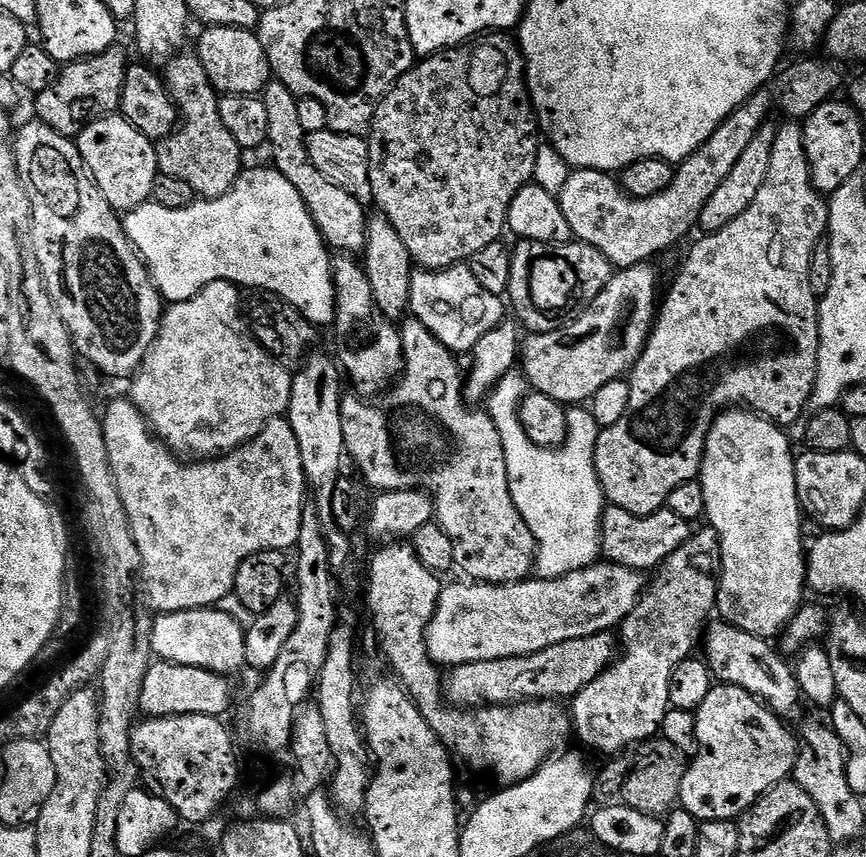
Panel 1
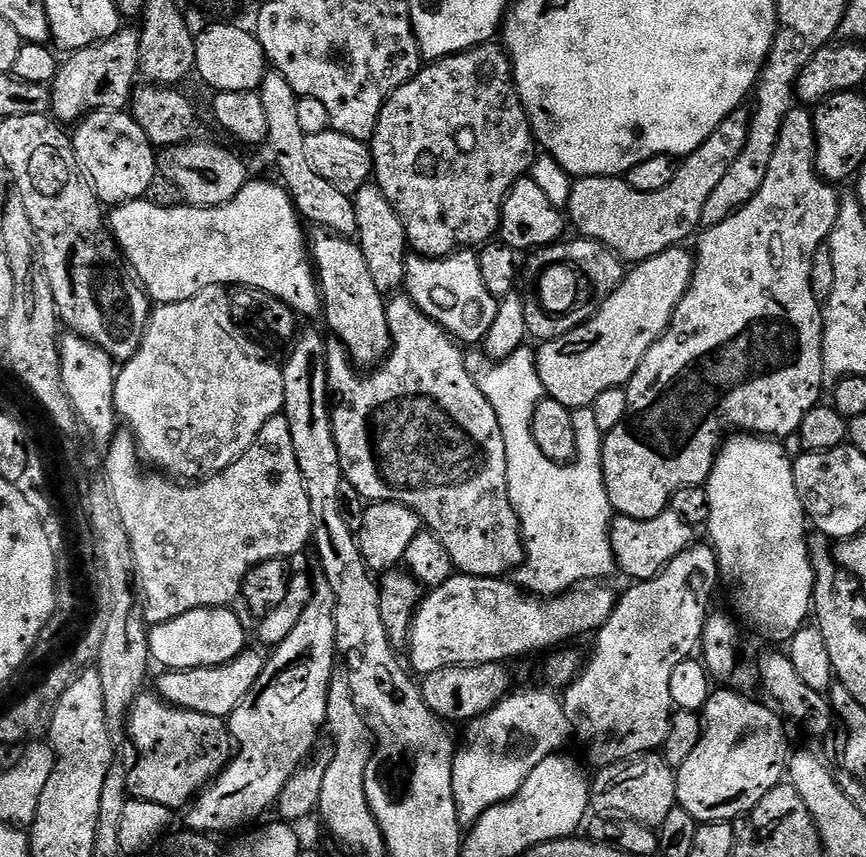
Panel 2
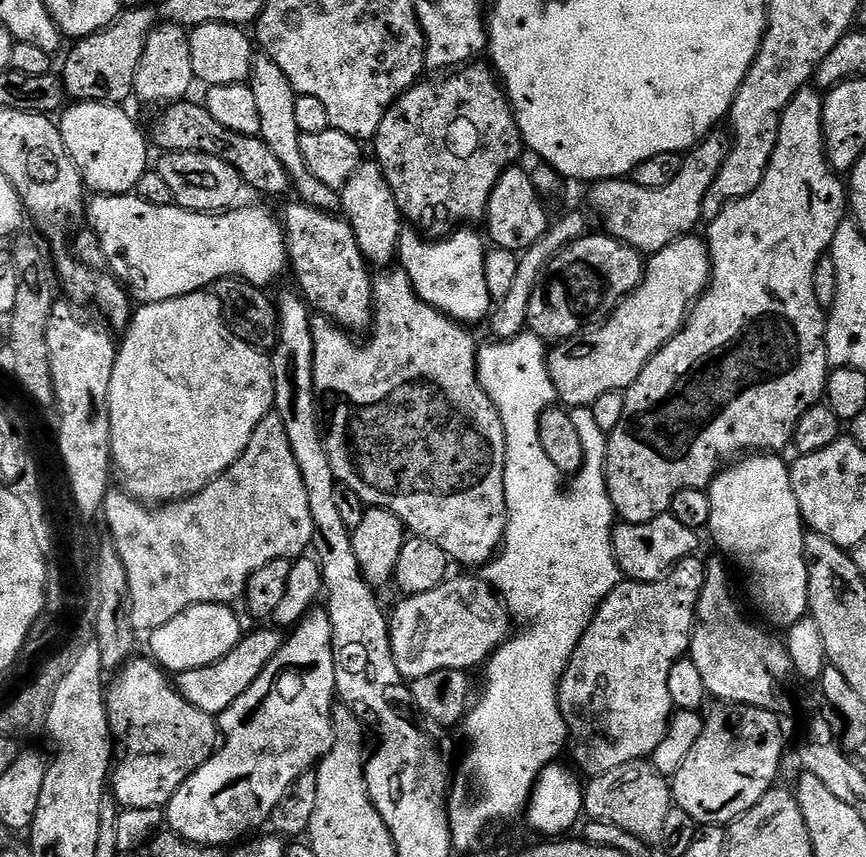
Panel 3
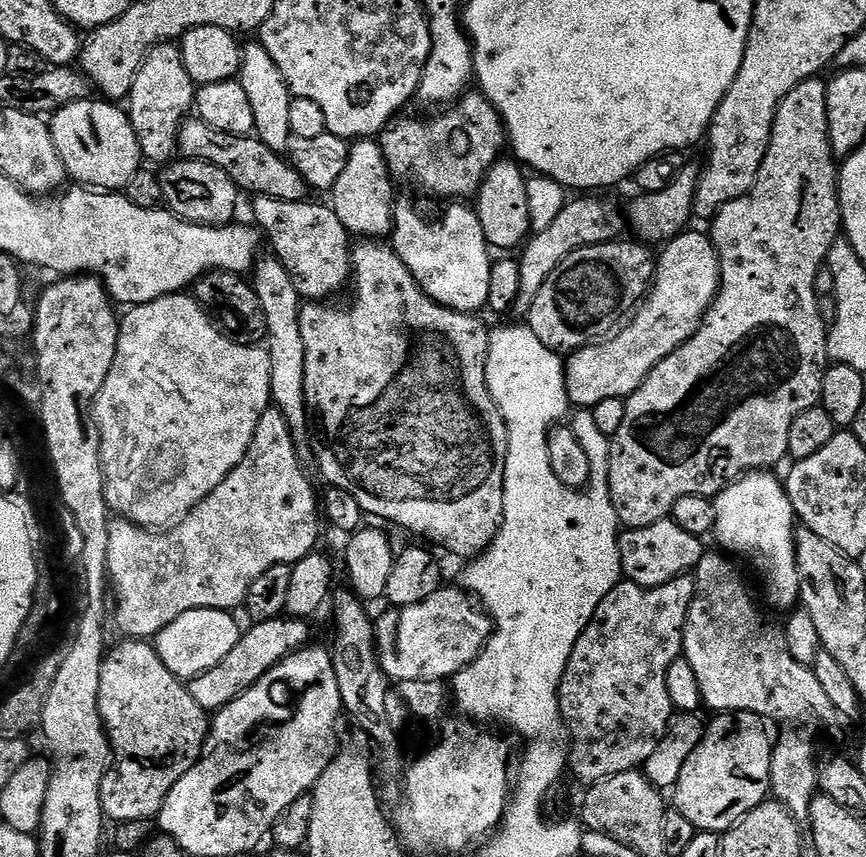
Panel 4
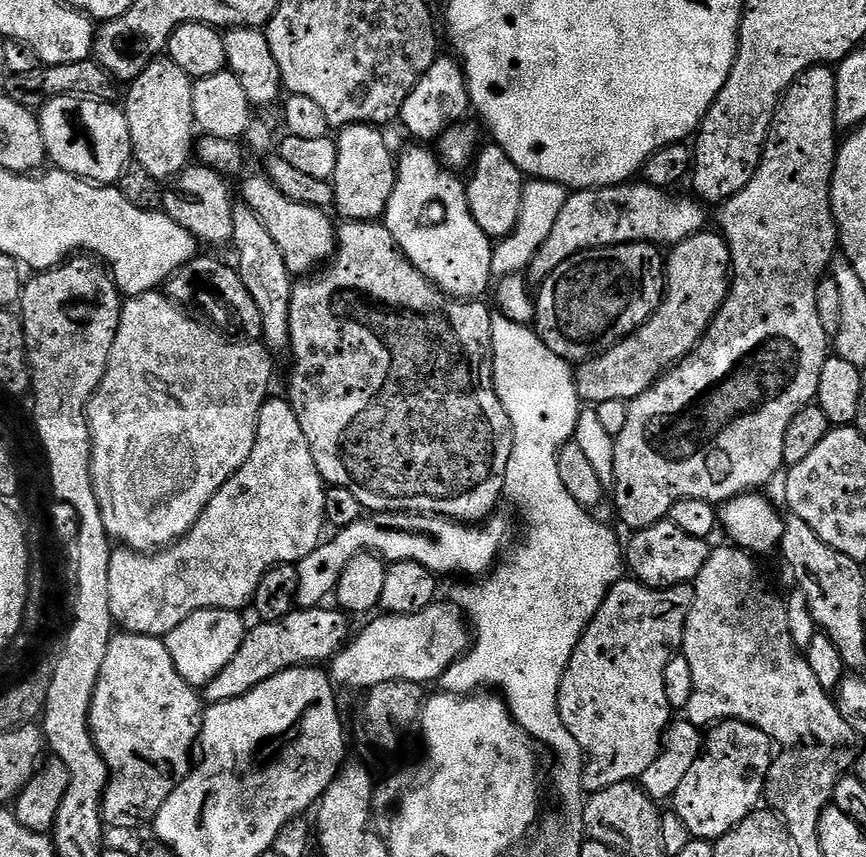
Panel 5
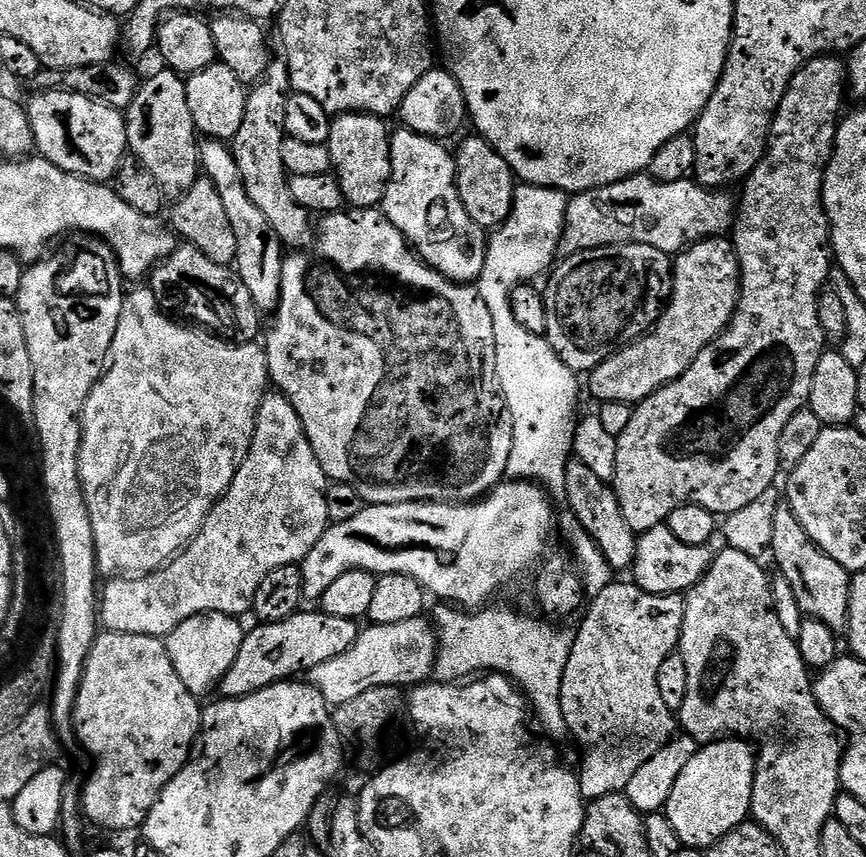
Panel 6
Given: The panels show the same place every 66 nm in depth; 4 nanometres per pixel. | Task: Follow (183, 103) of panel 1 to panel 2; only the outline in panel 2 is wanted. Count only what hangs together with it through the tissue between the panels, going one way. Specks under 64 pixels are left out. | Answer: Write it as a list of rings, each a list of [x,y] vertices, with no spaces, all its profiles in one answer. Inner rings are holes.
[[[176,144],[156,157],[159,175],[165,176],[184,196],[184,204],[197,208],[217,208],[230,202],[250,179],[248,168],[228,148],[220,144]]]

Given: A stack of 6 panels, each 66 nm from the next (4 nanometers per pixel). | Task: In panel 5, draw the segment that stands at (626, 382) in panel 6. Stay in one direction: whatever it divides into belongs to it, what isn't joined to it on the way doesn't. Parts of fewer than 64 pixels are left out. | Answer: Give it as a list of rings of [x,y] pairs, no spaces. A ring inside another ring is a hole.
[[[705,230],[675,245],[666,256],[666,291],[660,309],[653,312],[652,317],[637,332],[630,334],[600,356],[593,356],[591,360],[583,361],[575,369],[576,396],[579,399],[589,400],[589,405],[592,406],[615,400],[631,402],[641,396],[659,376],[663,376],[672,365],[689,356],[698,347],[700,339],[712,325],[712,319],[716,317],[716,312],[728,296],[731,267],[732,255],[728,243],[719,231]]]

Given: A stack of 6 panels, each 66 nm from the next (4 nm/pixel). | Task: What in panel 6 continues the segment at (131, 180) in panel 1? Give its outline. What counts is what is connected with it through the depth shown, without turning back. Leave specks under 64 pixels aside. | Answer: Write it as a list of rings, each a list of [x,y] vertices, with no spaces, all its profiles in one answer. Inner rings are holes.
[[[40,90],[35,95],[26,104],[35,151],[63,172],[86,180],[111,181],[125,163],[128,152],[125,113],[77,92]]]

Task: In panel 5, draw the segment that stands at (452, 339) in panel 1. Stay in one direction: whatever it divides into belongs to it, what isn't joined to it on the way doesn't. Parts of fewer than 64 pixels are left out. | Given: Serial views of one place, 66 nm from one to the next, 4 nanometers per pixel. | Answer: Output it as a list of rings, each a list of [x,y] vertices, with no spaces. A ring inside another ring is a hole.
[[[416,146],[420,148],[408,148],[404,153],[399,153],[396,160],[396,185],[394,190],[390,194],[390,202],[386,206],[382,217],[382,223],[386,230],[390,230],[390,234],[394,238],[394,242],[402,250],[404,257],[413,264],[415,268],[419,270],[424,277],[432,284],[435,284],[437,288],[440,288],[448,296],[452,296],[455,300],[475,300],[483,297],[483,292],[489,291],[490,285],[494,280],[494,273],[492,271],[492,250],[494,247],[493,237],[486,235],[482,230],[482,226],[478,226],[478,222],[474,222],[474,218],[470,214],[470,206],[468,205],[468,190],[463,179],[459,180],[455,171],[449,170],[440,163],[437,153],[435,151],[427,152],[427,147]]]

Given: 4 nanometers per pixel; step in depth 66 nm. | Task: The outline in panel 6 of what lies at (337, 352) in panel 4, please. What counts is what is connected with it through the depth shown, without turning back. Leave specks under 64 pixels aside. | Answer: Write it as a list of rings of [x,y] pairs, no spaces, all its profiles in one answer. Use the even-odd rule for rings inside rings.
[[[379,207],[352,208],[351,210],[342,212],[333,212],[332,215],[323,217],[319,221],[318,231],[315,233],[310,246],[285,255],[284,265],[282,266],[280,304],[276,307],[274,319],[276,321],[273,322],[272,329],[268,332],[268,344],[265,343],[263,345],[264,353],[268,359],[268,379],[274,385],[275,391],[279,395],[286,397],[290,402],[290,406],[294,406],[294,410],[298,410],[298,418],[302,418],[302,426],[306,430],[306,438],[310,438],[310,446],[314,450],[314,458],[318,458],[318,462],[322,466],[322,470],[328,475],[329,481],[352,484],[354,490],[358,490],[358,494],[362,494],[365,505],[368,506],[373,504],[409,504],[410,502],[418,502],[419,500],[433,500],[436,504],[470,504],[487,496],[497,484],[501,483],[508,476],[508,463],[510,462],[514,426],[512,425],[512,415],[504,401],[504,395],[500,393],[500,383],[496,380],[494,318],[490,314],[486,302],[482,302],[479,287],[473,286],[472,284],[455,284],[453,280],[447,280],[441,272],[431,268],[425,260],[421,260],[416,249],[392,225],[390,218],[384,216],[383,211]]]

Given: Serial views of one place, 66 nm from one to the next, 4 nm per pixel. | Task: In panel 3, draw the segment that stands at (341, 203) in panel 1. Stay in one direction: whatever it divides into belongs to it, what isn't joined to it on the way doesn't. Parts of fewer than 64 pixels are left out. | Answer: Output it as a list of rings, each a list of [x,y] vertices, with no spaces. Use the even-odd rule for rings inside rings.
[[[260,54],[252,61],[252,74],[250,83],[254,90],[254,99],[258,106],[258,118],[260,119],[260,139],[274,150],[278,162],[286,166],[288,177],[292,180],[295,199],[301,204],[317,208],[322,212],[335,213],[340,208],[339,191],[314,178],[310,170],[304,166],[304,159],[300,153],[300,138],[302,133],[298,130],[298,122],[294,119],[294,102],[296,91],[290,86],[286,74],[273,62],[269,56]]]

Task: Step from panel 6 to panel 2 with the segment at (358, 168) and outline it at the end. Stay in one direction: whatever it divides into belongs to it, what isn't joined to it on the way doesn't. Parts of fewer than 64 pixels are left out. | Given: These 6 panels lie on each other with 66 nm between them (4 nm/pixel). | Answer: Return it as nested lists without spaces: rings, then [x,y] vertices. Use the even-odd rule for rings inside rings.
[[[375,182],[362,185],[352,197],[352,201],[356,219],[355,239],[366,258],[366,266],[374,278],[374,286],[378,286],[378,290],[385,294],[392,294],[403,289],[410,249],[406,230],[402,226],[402,218],[398,218],[394,206],[390,206],[390,202],[386,202],[382,190]]]

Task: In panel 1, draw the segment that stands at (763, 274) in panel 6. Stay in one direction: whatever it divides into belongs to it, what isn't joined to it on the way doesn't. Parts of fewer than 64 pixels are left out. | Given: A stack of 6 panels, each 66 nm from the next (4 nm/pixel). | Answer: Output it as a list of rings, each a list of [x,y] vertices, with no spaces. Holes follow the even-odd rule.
[[[784,122],[776,129],[774,151],[770,153],[770,171],[766,174],[766,182],[762,182],[762,190],[754,197],[754,202],[739,218],[734,218],[730,226],[722,226],[722,230],[701,235],[700,241],[688,252],[684,265],[680,268],[680,277],[672,284],[668,292],[668,301],[661,303],[658,315],[652,326],[652,333],[644,344],[642,354],[632,367],[627,377],[630,386],[630,406],[626,406],[626,414],[614,422],[614,426],[599,429],[594,450],[594,466],[598,482],[604,491],[604,499],[613,508],[630,510],[635,516],[649,516],[659,512],[667,505],[670,494],[682,486],[682,482],[690,482],[700,475],[706,438],[712,423],[719,413],[733,407],[743,406],[745,409],[765,416],[774,424],[787,426],[794,424],[805,415],[808,400],[816,385],[818,370],[818,342],[820,341],[820,310],[818,298],[814,290],[810,290],[808,275],[810,262],[817,244],[825,239],[828,231],[828,200],[812,185],[810,166],[806,162],[806,146],[804,145],[804,125],[800,122]]]

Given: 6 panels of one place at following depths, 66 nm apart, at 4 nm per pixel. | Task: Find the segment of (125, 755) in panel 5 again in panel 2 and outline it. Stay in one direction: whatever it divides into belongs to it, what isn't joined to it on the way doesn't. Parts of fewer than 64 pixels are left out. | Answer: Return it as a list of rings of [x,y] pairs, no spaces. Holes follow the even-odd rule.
[[[141,694],[133,702],[126,725],[136,748],[136,761],[128,770],[128,795],[133,800],[158,802],[158,806],[184,810],[232,761],[232,733],[221,717],[173,708],[159,695],[148,695]]]

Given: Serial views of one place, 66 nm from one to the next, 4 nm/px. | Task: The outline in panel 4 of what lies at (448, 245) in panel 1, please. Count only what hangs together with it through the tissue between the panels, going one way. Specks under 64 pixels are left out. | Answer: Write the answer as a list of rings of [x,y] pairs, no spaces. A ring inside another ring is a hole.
[[[472,90],[460,97],[455,104],[445,107],[441,116],[428,120],[393,119],[392,123],[380,133],[378,143],[384,152],[388,169],[397,181],[409,180],[416,188],[421,188],[428,196],[445,196],[445,201],[457,198],[475,197],[480,191],[486,174],[501,159],[506,148],[506,129],[500,112],[479,91]]]

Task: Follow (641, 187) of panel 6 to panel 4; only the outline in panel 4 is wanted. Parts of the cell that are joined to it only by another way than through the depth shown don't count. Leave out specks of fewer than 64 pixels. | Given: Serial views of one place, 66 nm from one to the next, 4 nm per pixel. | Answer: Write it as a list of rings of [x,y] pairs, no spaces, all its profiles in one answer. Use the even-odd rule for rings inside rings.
[[[596,194],[581,196],[584,196],[581,200],[569,199],[562,214],[558,214],[558,218],[554,218],[554,222],[546,226],[546,230],[536,232],[519,253],[522,282],[518,289],[514,312],[515,315],[520,315],[520,318],[527,317],[530,306],[534,306],[534,298],[538,298],[538,290],[546,286],[546,278],[550,278],[550,274],[554,274],[554,270],[558,270],[558,266],[562,266],[562,262],[566,262],[566,258],[570,258],[574,250],[608,244],[611,240],[619,240],[625,235],[626,216],[621,209],[619,212],[610,201],[599,200],[596,197],[599,195]]]

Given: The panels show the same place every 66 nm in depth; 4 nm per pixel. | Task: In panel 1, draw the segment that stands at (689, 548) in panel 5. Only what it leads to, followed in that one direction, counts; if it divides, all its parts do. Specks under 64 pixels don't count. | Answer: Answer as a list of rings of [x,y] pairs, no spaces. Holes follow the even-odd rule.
[[[608,506],[600,523],[600,551],[611,563],[648,574],[651,568],[659,569],[670,558],[670,554],[674,554],[674,550],[691,538],[693,531],[689,521],[678,518],[678,514],[666,506],[649,516],[635,516],[630,514],[630,510]]]

